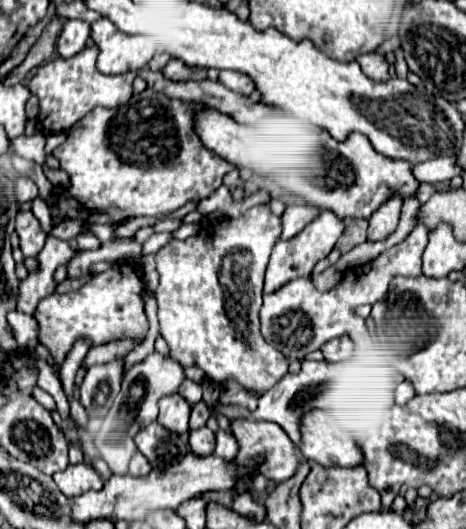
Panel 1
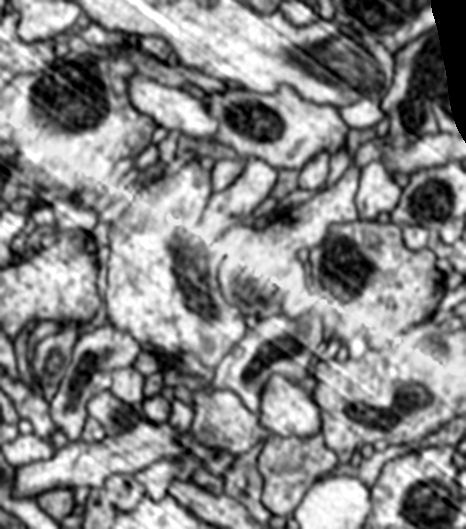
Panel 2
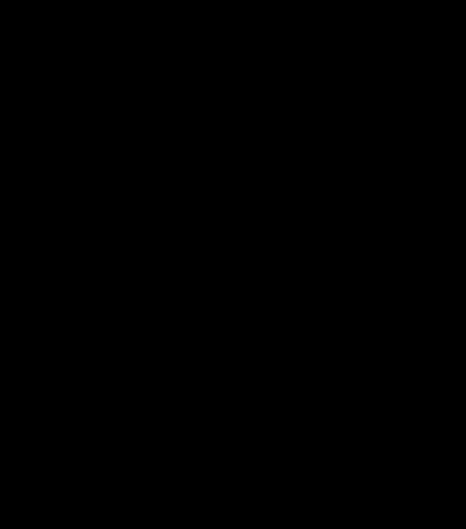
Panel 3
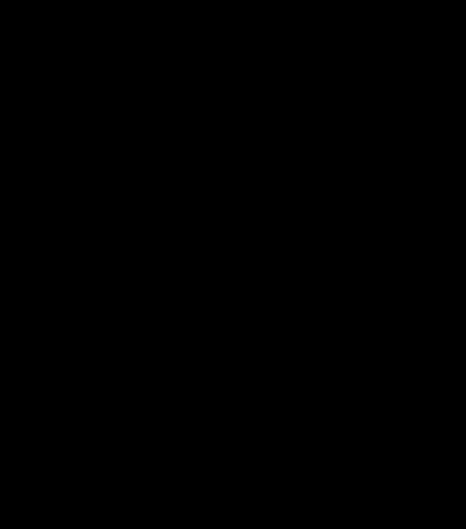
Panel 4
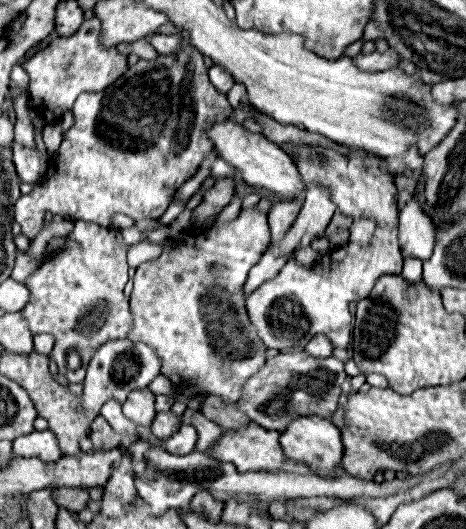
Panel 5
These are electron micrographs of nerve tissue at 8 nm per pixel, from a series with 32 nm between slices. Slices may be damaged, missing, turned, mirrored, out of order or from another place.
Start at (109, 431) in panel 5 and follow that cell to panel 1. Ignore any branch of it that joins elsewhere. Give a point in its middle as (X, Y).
(139, 466)

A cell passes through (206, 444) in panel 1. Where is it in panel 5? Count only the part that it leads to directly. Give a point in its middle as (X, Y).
(167, 424)

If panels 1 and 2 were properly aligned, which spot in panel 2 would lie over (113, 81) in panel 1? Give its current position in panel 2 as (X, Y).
(35, 47)

